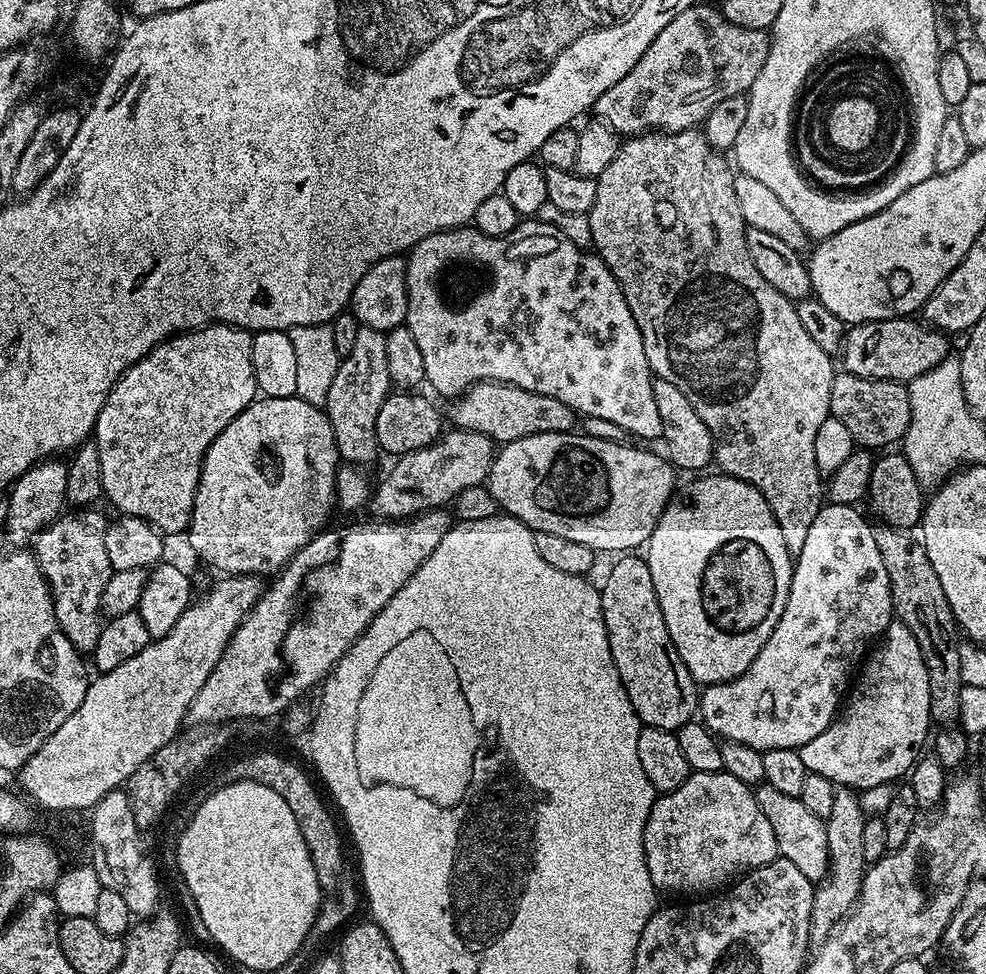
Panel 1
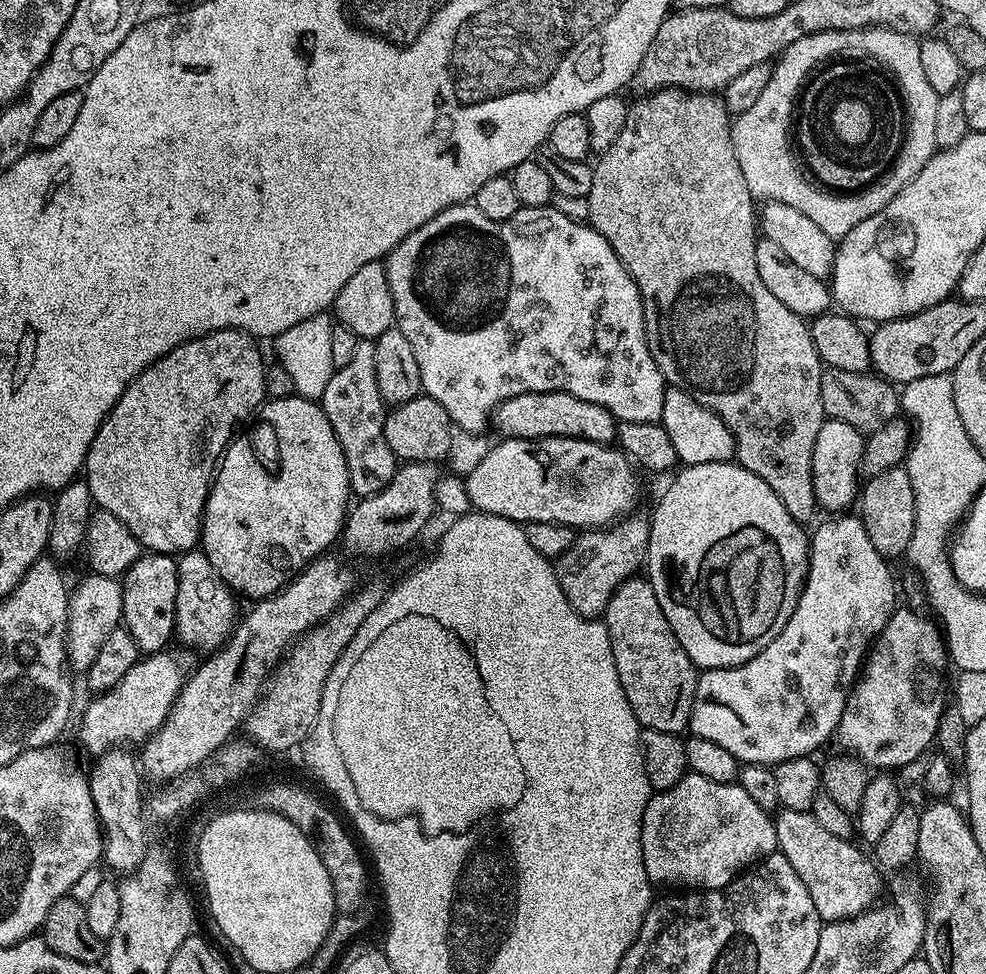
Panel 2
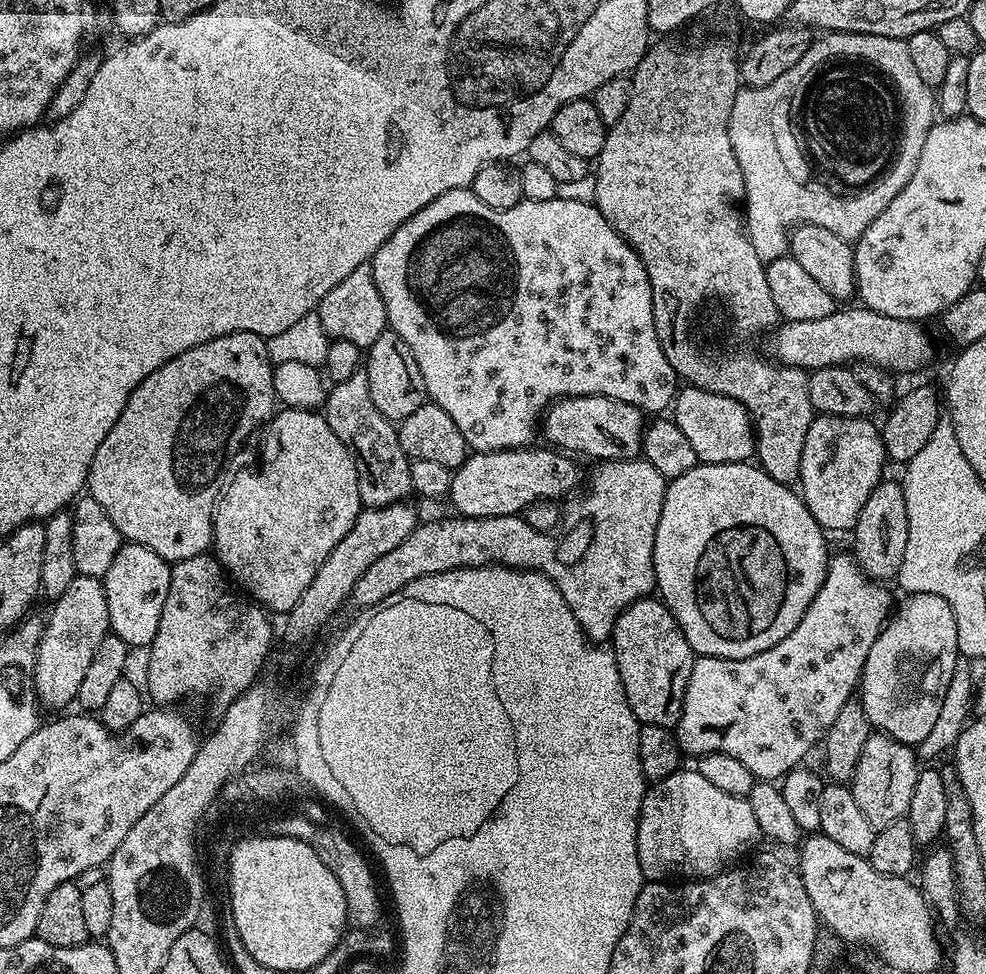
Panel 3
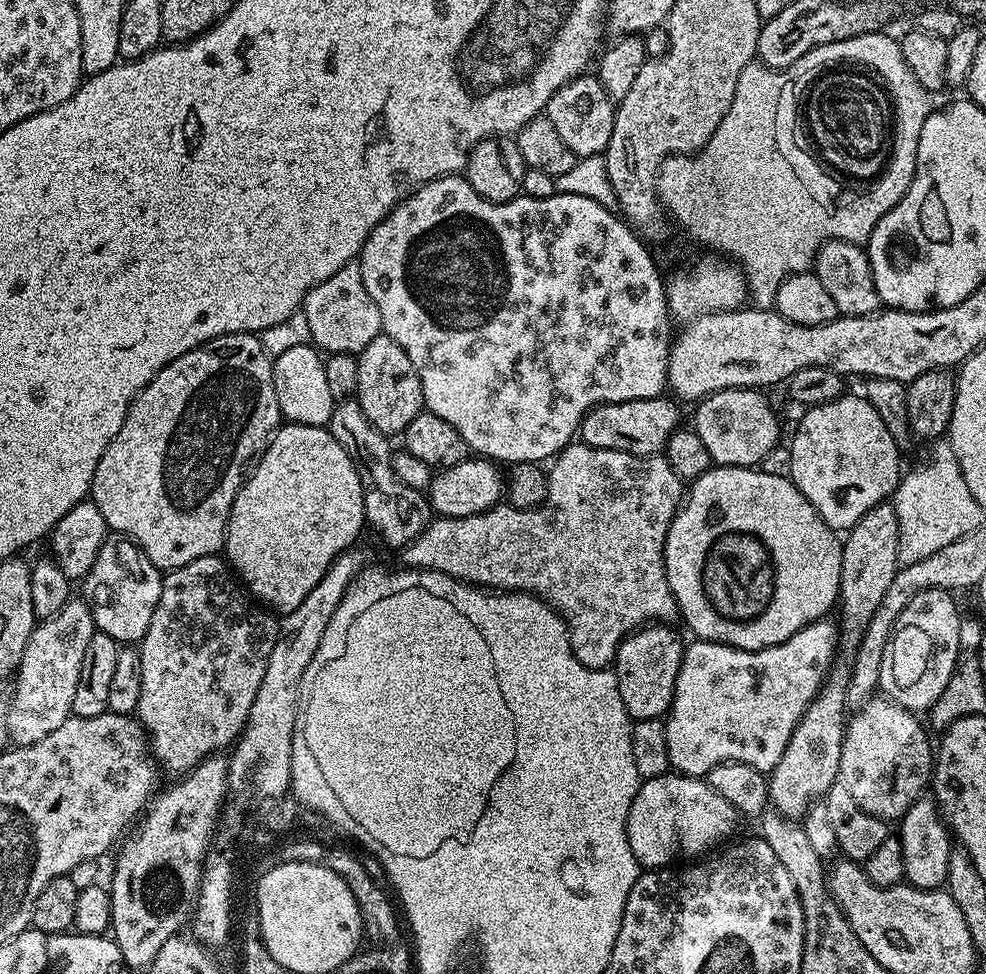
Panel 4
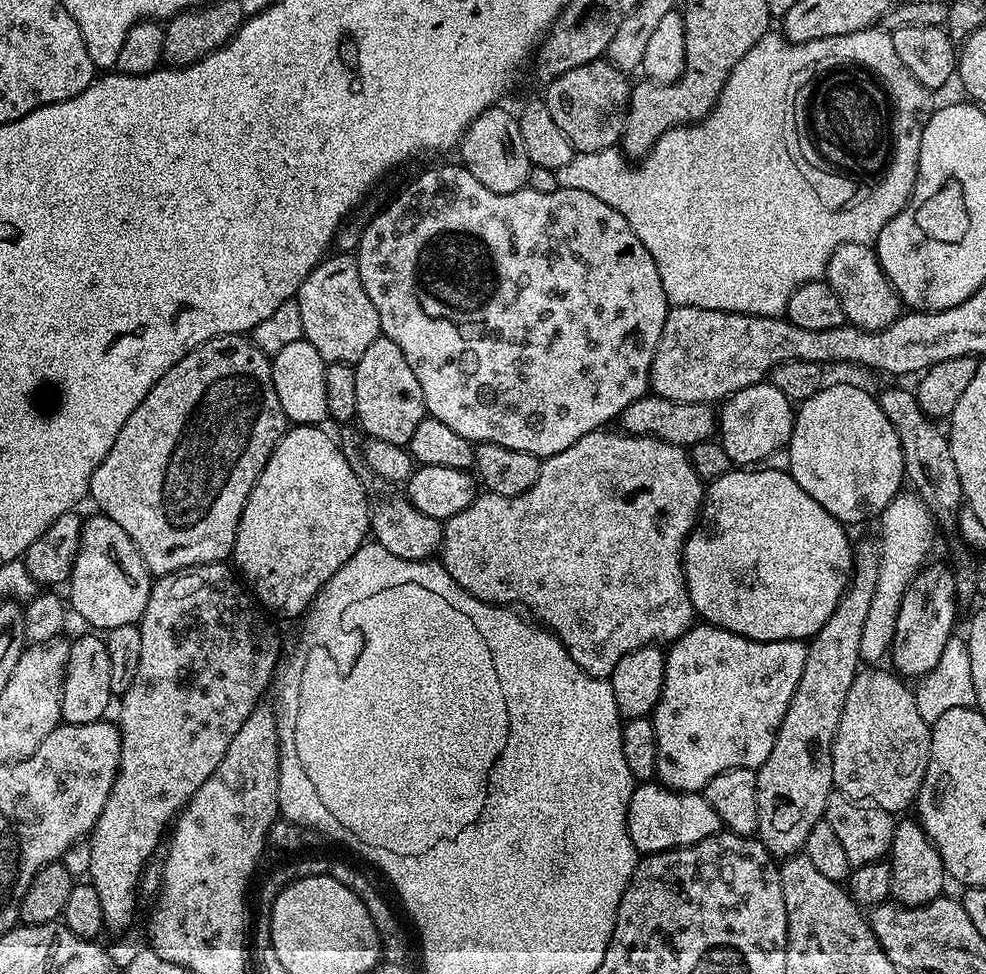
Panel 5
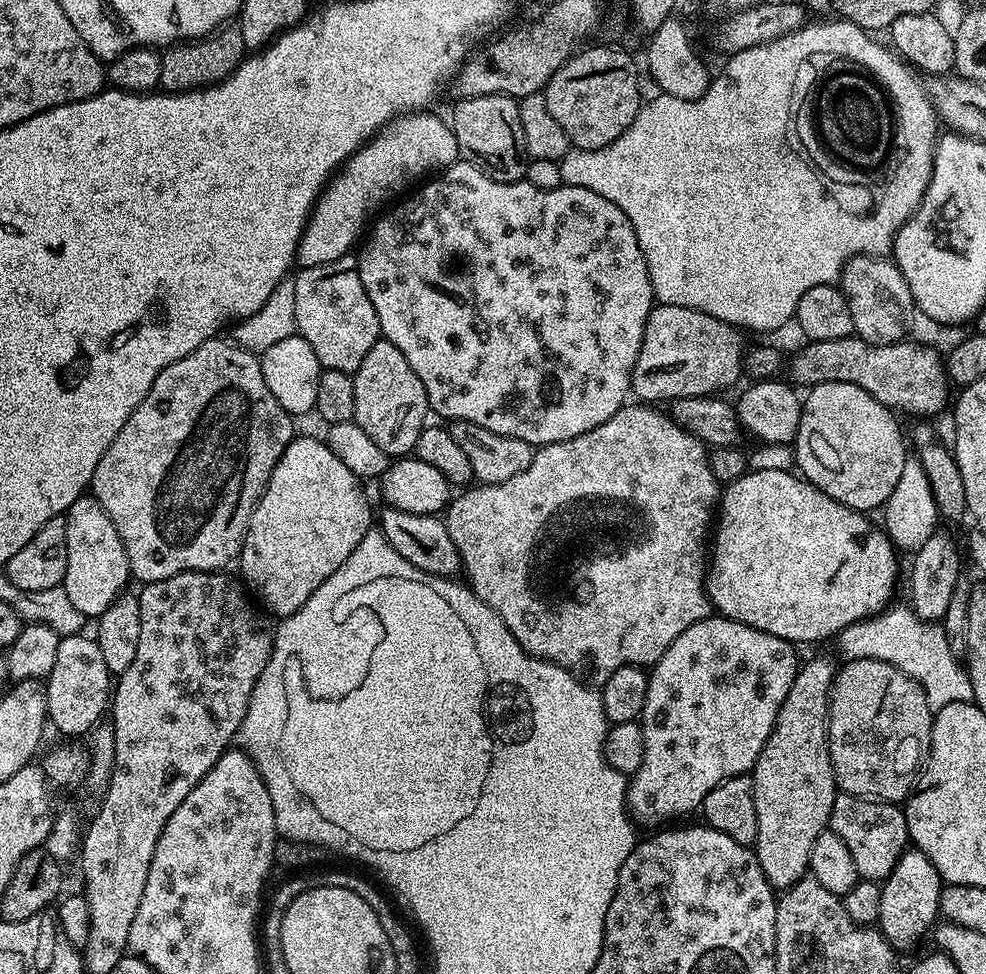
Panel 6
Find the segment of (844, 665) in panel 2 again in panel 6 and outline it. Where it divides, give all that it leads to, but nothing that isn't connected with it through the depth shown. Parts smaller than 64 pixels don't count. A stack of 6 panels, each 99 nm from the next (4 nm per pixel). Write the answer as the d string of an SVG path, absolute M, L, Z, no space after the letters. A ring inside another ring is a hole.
M710 614L705 620L694 622L690 630L682 630L674 642L662 654L662 658L651 665L648 672L648 689L646 690L646 706L642 710L639 718L639 725L644 729L644 753L642 754L642 766L632 773L628 781L628 810L633 821L641 820L644 824L660 824L665 822L676 822L679 816L684 816L687 812L692 812L703 805L706 794L714 790L722 782L726 782L735 776L742 776L751 773L752 768L758 762L758 754L762 754L762 746L772 733L774 722L778 718L778 710L782 702L786 702L786 694L790 690L790 682L794 682L798 659L796 660L797 649L793 641L783 640L774 634L766 634L762 630L754 630L754 626L746 626L737 620L731 620L719 614Z

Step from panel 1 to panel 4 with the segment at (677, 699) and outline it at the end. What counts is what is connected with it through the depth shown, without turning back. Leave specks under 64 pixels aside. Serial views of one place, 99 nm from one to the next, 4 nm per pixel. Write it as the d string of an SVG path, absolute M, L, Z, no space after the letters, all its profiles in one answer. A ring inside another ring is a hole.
M652 622L627 636L618 646L614 671L618 678L618 694L622 694L622 706L626 706L632 721L658 720L667 717L674 686L678 682L678 670L682 666L685 641L680 641L672 626Z

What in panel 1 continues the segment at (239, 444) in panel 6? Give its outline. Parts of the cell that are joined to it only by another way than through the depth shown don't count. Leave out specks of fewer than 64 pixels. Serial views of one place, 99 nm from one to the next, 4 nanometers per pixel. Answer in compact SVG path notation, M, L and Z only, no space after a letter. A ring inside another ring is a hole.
M210 324L181 332L171 340L162 341L154 350L150 350L148 356L143 356L137 364L130 366L120 375L120 380L110 390L98 414L94 429L94 442L98 446L98 456L102 465L102 496L105 501L108 499L117 508L117 513L140 518L147 524L152 524L161 534L183 533L187 529L192 517L194 494L200 481L200 468L204 465L206 450L212 445L214 438L218 438L218 434L222 434L222 430L226 430L226 426L230 426L230 422L234 422L234 418L238 418L238 414L242 414L242 410L246 410L246 406L250 406L253 400L257 399L258 389L252 365L252 337L253 333L247 328L238 328L235 324Z

